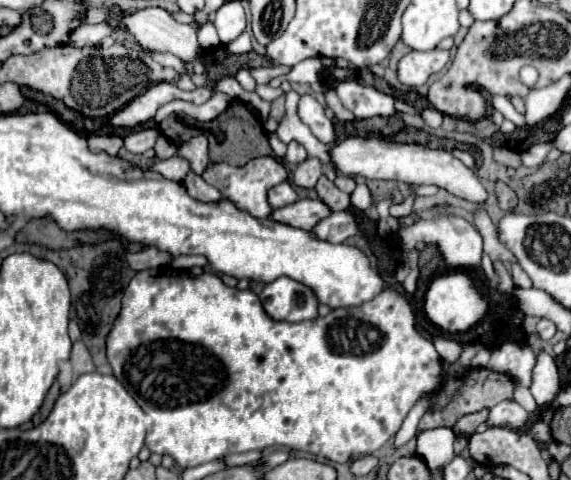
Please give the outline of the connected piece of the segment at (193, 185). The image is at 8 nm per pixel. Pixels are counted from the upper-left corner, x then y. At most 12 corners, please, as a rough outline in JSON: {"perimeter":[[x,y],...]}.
{"perimeter":[[193,170],[183,180],[189,196],[217,202],[221,194]]}

